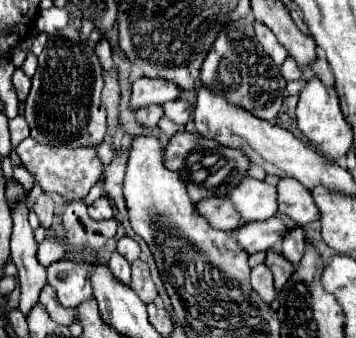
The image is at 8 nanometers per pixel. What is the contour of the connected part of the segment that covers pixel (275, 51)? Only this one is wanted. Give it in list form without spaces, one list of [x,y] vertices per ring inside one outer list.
[[[253,22],[253,28],[255,28],[257,40],[265,48],[265,52],[275,60],[275,64],[283,64],[283,60],[287,58],[287,50],[283,48],[283,44],[279,44],[275,34],[265,24],[261,24],[261,22]]]

